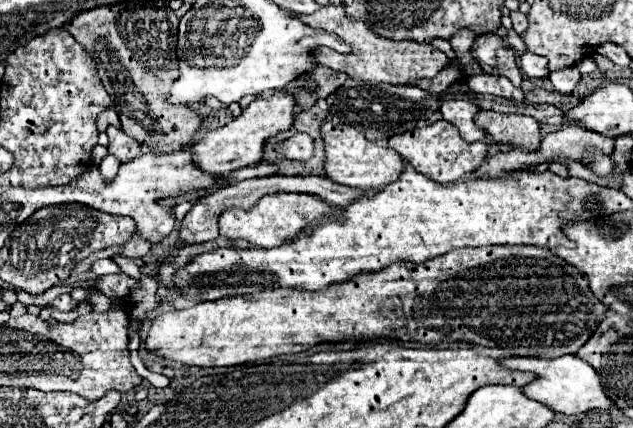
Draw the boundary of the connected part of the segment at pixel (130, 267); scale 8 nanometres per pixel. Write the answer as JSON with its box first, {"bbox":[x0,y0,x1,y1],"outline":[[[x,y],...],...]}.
{"bbox":[112,252,140,280],"outline":[[[118,252],[118,254],[112,256],[112,260],[122,268],[122,272],[126,272],[126,274],[134,276],[136,280],[140,280],[140,266],[136,266],[136,262],[132,258],[128,258],[128,256],[124,256],[124,254]]]}

